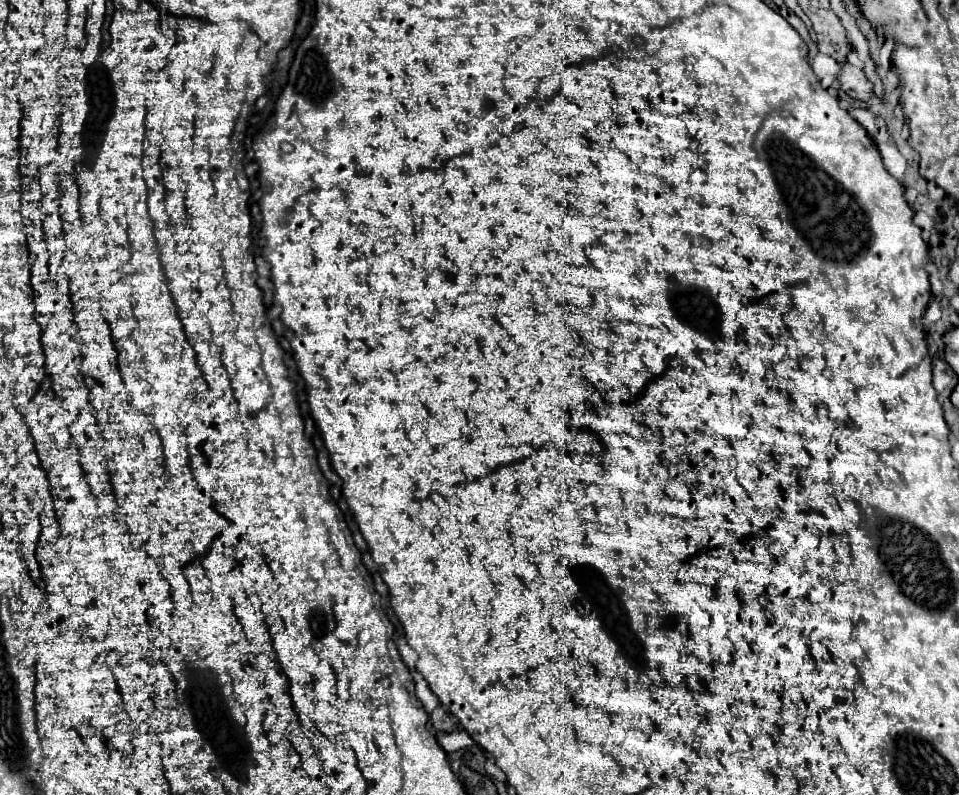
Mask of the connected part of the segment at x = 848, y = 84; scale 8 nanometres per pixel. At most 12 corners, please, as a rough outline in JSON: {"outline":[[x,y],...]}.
{"outline":[[851,63],[841,65],[839,83],[851,99],[871,101],[873,85]]}

